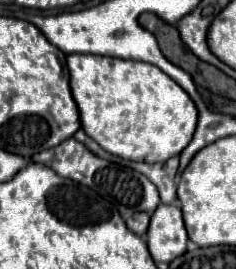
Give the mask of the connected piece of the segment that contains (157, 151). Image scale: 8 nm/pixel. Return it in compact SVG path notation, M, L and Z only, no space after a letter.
M79 53L67 57L67 69L71 77L73 99L81 115L81 127L105 151L131 161L159 163L179 155L191 143L195 125L199 121L199 111L195 109L191 97L187 97L187 93L175 81L171 81L171 77L167 77L161 69L155 69L143 61Z

